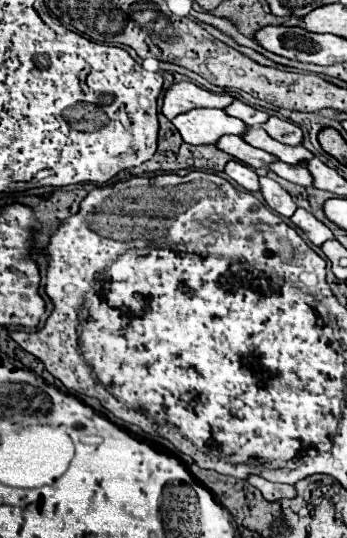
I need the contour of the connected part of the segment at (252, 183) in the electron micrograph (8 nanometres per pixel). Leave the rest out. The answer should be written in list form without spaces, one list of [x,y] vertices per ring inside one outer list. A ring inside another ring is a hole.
[[[230,160],[226,164],[226,174],[236,180],[242,188],[246,188],[248,192],[258,192],[260,190],[260,184],[258,184],[258,174],[254,172],[254,168],[242,164],[242,162],[234,162]]]

